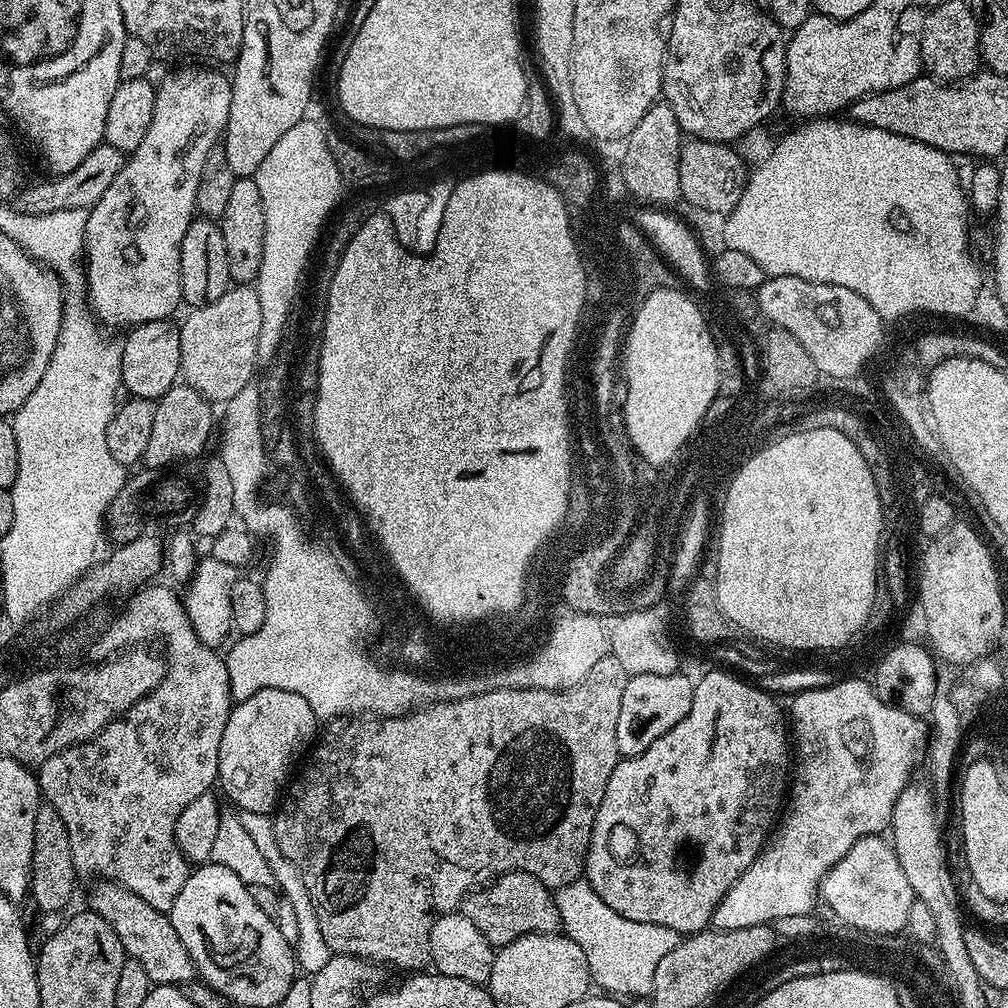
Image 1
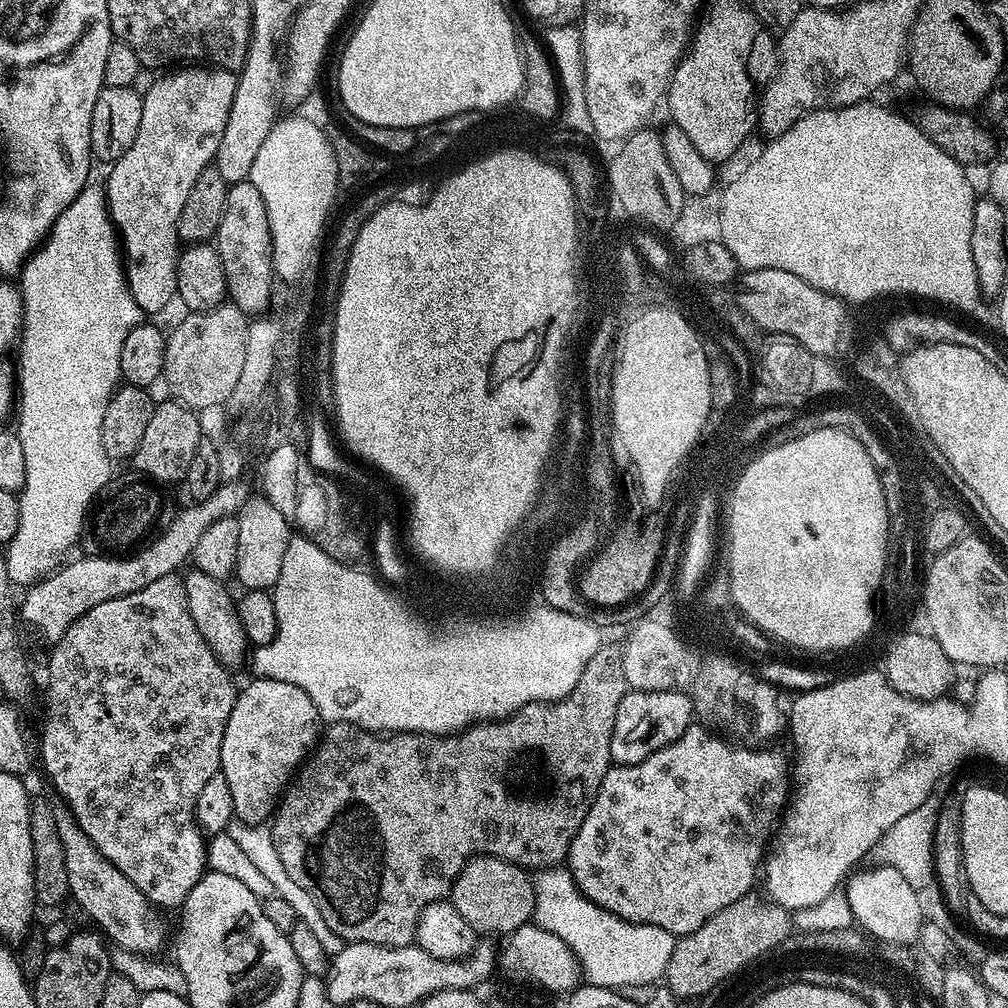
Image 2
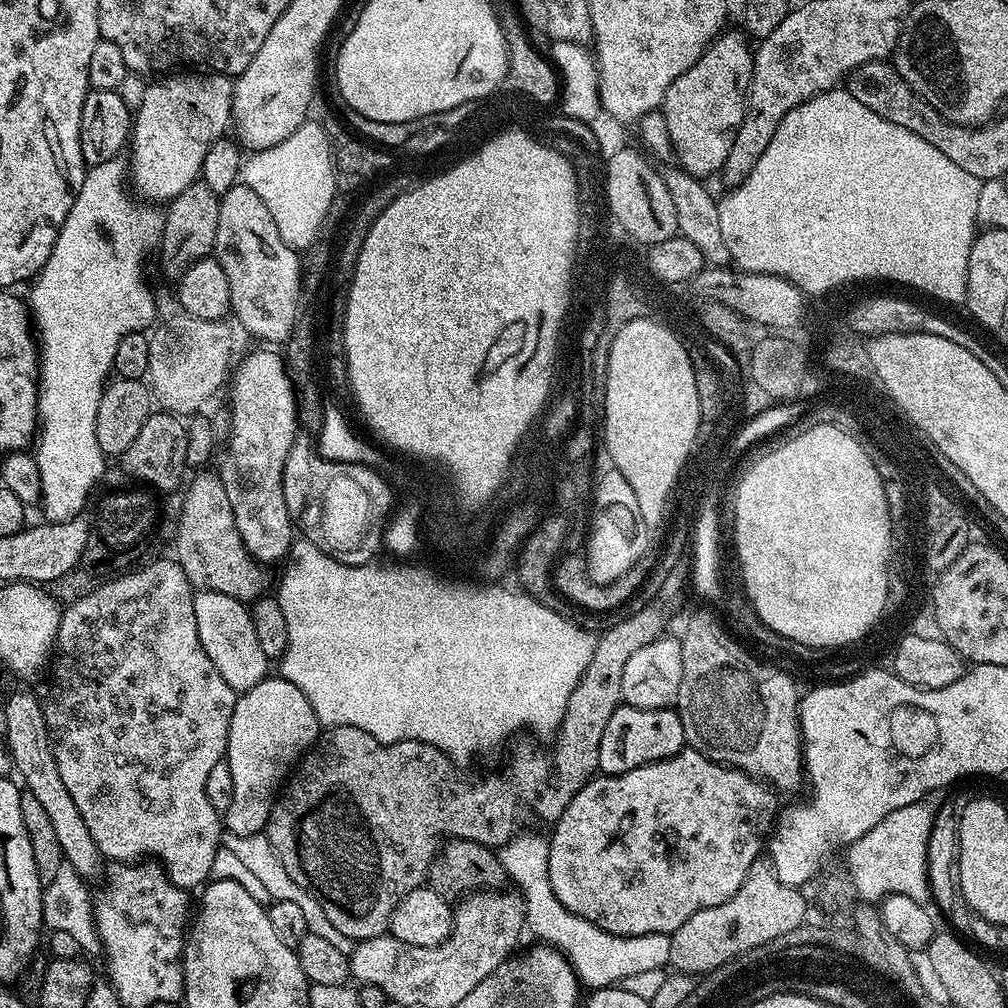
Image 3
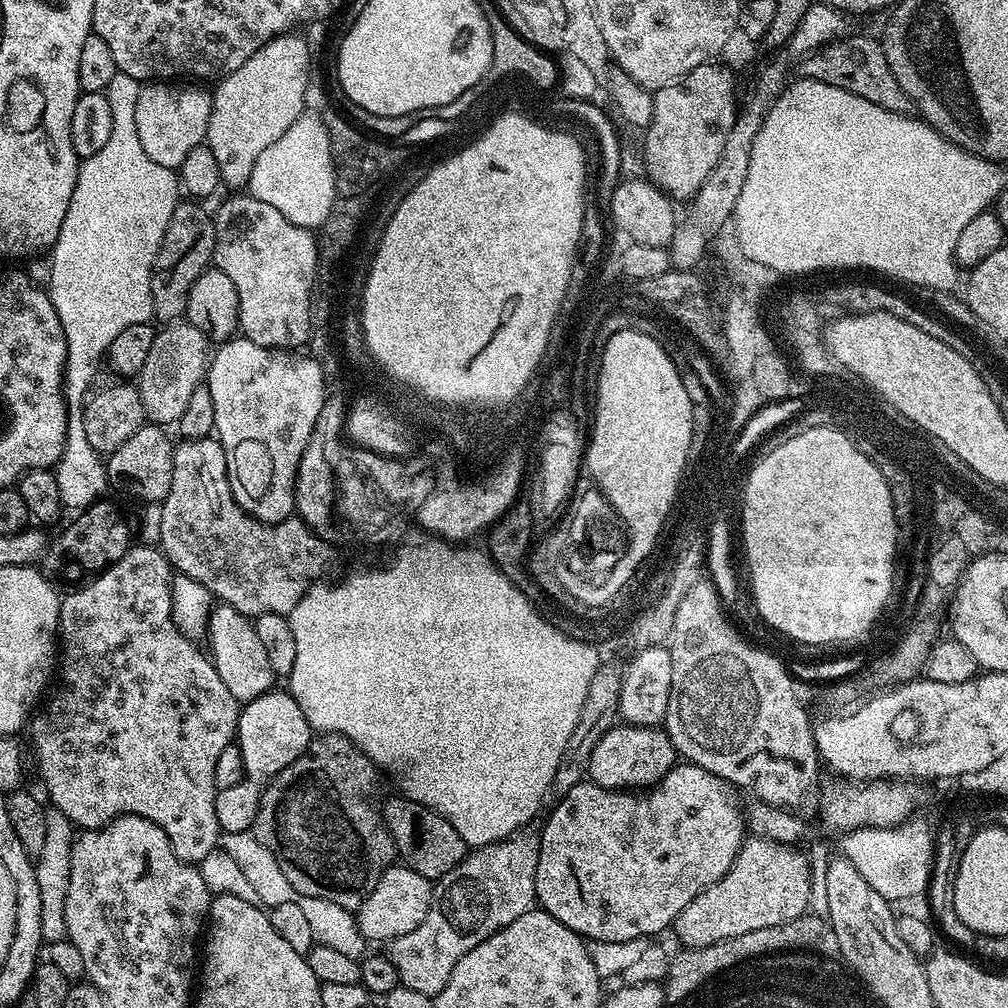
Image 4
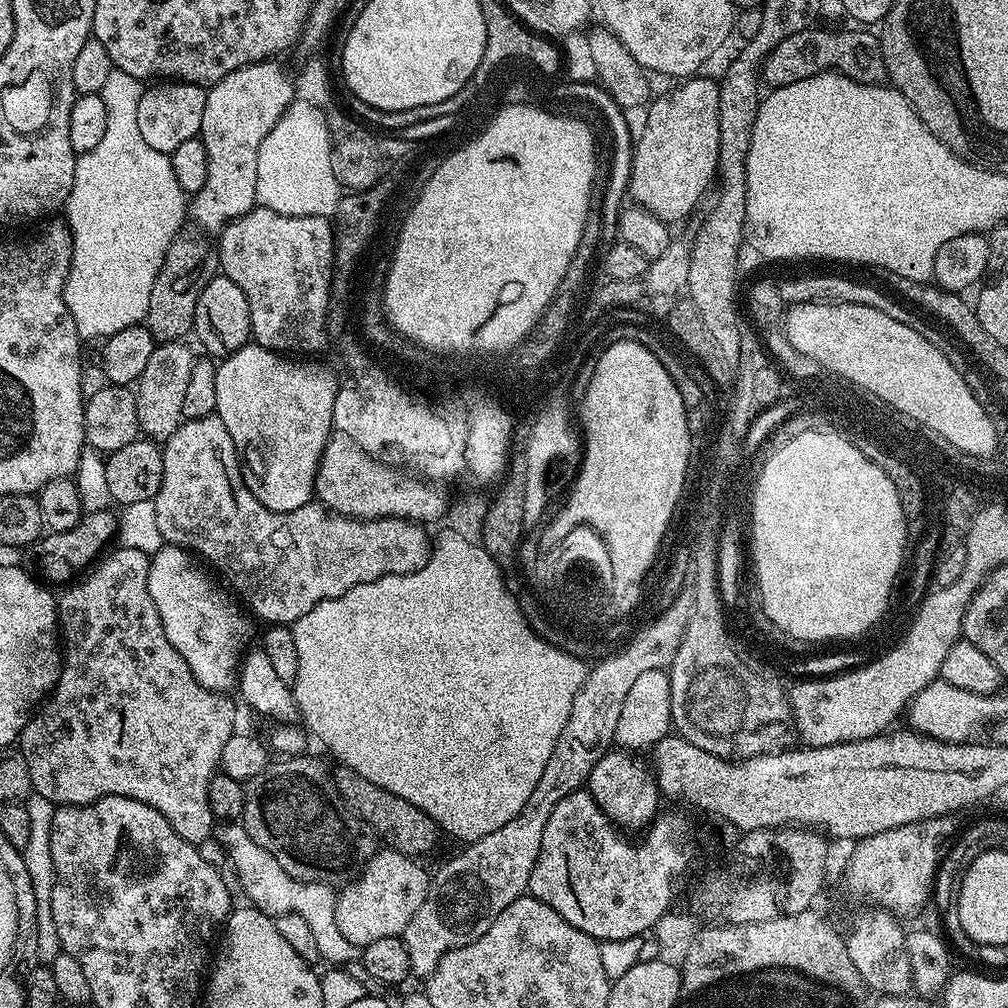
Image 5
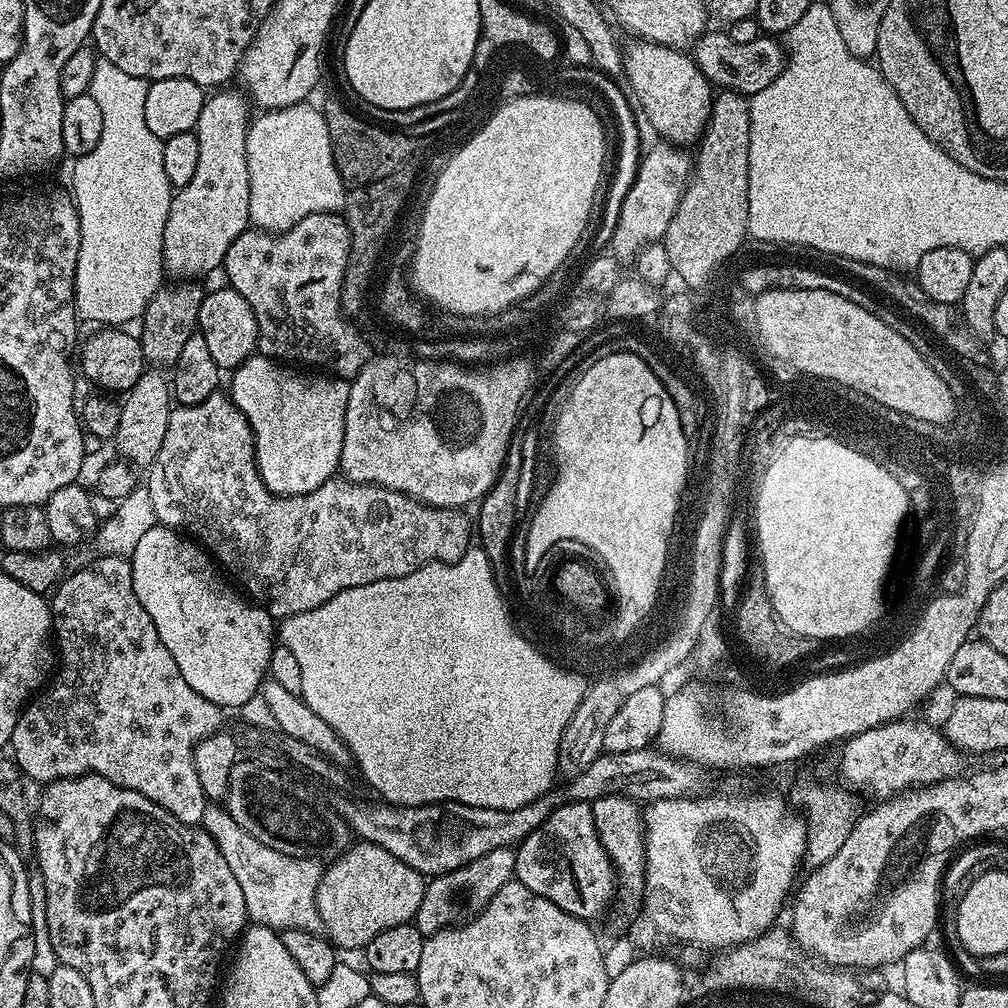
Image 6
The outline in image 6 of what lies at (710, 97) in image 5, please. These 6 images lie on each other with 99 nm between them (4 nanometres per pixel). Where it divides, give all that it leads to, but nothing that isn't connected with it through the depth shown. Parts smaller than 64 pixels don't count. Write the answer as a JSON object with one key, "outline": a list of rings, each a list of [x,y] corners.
{"outline":[[[656,142],[652,149],[645,151],[640,157],[640,166],[636,169],[636,177],[622,202],[622,210],[618,218],[618,226],[614,230],[612,250],[617,260],[631,261],[645,244],[663,241],[666,226],[670,226],[670,218],[678,210],[678,202],[694,169],[694,160],[687,156],[685,149],[667,142]]]}

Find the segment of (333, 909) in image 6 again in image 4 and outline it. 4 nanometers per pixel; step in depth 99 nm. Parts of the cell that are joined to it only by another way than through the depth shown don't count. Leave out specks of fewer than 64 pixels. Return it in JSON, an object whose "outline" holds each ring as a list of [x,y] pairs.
{"outline":[[[393,866],[384,871],[382,878],[372,888],[371,894],[360,903],[355,913],[356,925],[369,942],[397,940],[402,934],[410,934],[410,930],[422,923],[428,913],[428,907],[432,904],[433,895],[433,881],[410,867]]]}

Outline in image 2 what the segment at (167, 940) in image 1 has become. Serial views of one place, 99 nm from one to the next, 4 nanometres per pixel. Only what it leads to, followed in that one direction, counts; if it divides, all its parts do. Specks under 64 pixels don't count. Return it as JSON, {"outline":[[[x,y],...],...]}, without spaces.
{"outline":[[[67,806],[54,807],[54,822],[58,825],[62,854],[66,857],[69,897],[73,901],[76,899],[77,906],[115,947],[125,948],[139,956],[155,957],[159,953],[156,951],[164,944],[164,928],[156,917],[157,909],[149,904],[142,890],[138,890],[138,886],[134,886],[134,882],[130,882],[114,862],[107,860],[90,838],[86,838],[86,830],[78,826]]]}

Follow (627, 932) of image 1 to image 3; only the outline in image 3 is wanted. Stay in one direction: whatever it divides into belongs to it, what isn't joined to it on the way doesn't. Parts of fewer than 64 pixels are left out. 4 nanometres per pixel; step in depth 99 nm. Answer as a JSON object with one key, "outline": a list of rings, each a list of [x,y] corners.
{"outline":[[[531,832],[521,833],[516,839],[512,840],[508,845],[497,849],[499,862],[503,866],[505,875],[512,881],[520,895],[524,899],[525,925],[539,941],[559,948],[572,963],[576,974],[580,977],[583,985],[590,985],[590,988],[606,988],[615,987],[623,983],[626,978],[632,978],[646,972],[652,972],[660,969],[670,962],[670,940],[669,935],[648,935],[648,936],[618,936],[612,935],[608,931],[601,930],[600,927],[594,926],[592,922],[588,922],[582,917],[566,910],[562,902],[558,900],[558,896],[554,894],[553,886],[549,876],[549,846],[547,837],[530,834]]]}

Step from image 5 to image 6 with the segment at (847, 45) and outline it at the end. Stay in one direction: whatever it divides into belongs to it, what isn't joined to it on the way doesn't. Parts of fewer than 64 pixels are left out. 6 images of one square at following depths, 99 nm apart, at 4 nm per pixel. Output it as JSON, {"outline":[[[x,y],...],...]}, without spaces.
{"outline":[[[705,31],[694,45],[694,59],[702,70],[708,83],[720,90],[740,92],[743,96],[752,97],[758,90],[766,90],[778,74],[782,74],[786,63],[786,48],[779,39],[768,34],[761,34],[754,42],[734,42],[727,31]]]}

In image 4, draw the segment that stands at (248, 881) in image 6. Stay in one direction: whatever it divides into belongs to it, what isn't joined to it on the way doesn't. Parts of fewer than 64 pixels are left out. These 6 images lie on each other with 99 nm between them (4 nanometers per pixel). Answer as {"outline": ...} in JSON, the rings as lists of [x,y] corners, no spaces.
{"outline":[[[221,832],[218,846],[226,854],[230,854],[234,862],[238,862],[239,868],[244,872],[246,879],[251,882],[254,891],[257,892],[261,905],[271,909],[274,906],[282,906],[282,902],[298,902],[306,918],[310,918],[310,926],[314,930],[317,945],[338,950],[339,953],[346,954],[348,958],[357,961],[369,951],[369,941],[365,940],[364,935],[360,933],[355,915],[349,909],[338,906],[326,898],[314,898],[297,892],[294,886],[290,886],[290,878],[282,874],[282,866],[278,858],[273,852],[266,850],[266,846],[262,846],[262,842],[258,842],[258,838],[251,832],[239,832],[238,834]]]}

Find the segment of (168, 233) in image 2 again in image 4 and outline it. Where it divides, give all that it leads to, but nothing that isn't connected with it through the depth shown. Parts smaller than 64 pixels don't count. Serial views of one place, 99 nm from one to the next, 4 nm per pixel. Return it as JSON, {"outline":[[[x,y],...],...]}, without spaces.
{"outline":[[[148,82],[141,87],[134,114],[134,119],[138,121],[138,139],[142,141],[142,150],[146,150],[146,154],[150,154],[158,166],[179,169],[180,164],[186,162],[186,154],[205,143],[212,109],[212,92],[204,88],[207,87],[192,82]]]}

